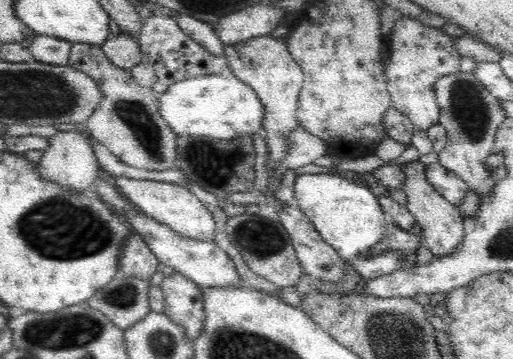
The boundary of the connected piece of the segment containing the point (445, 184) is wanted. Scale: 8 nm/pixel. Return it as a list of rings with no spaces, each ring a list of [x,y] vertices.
[[[439,162],[428,164],[426,172],[427,181],[434,187],[436,192],[439,192],[453,205],[460,206],[462,204],[464,196],[469,192],[468,183],[450,172]]]

